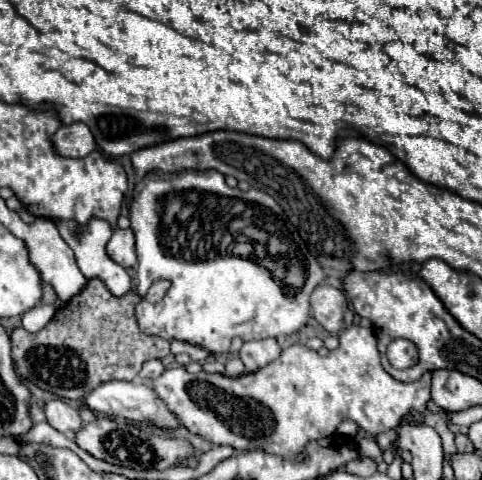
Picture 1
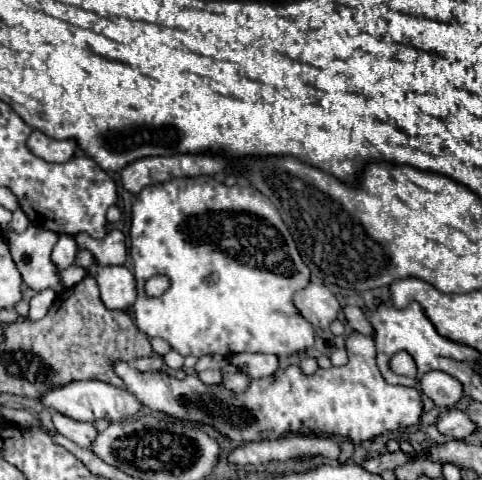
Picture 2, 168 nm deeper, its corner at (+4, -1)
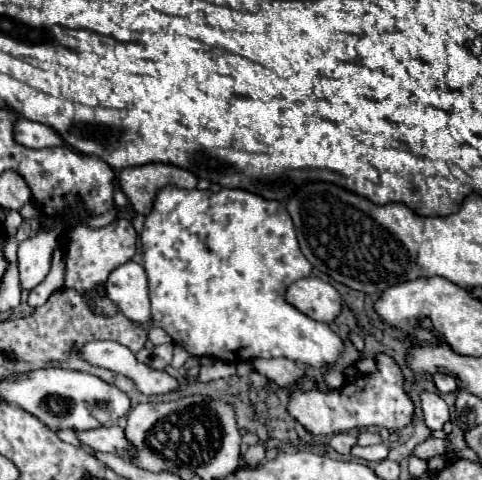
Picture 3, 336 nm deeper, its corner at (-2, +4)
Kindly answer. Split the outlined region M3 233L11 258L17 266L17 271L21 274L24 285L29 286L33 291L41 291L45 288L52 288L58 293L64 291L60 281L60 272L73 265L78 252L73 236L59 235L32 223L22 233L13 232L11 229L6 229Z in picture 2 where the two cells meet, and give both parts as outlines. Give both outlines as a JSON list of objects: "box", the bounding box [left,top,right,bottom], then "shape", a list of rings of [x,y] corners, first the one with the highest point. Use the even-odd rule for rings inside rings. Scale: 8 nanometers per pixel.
[{"box":[3,223,64,293],"shape":[[[32,223],[22,233],[11,229],[6,229],[3,233],[24,285],[33,291],[45,288],[52,288],[58,293],[64,291],[60,273],[50,257],[59,234]]]},{"box":[50,234,78,273],"shape":[[[60,234],[50,256],[59,273],[73,265],[77,252],[78,247],[75,238],[70,235]]]}]

